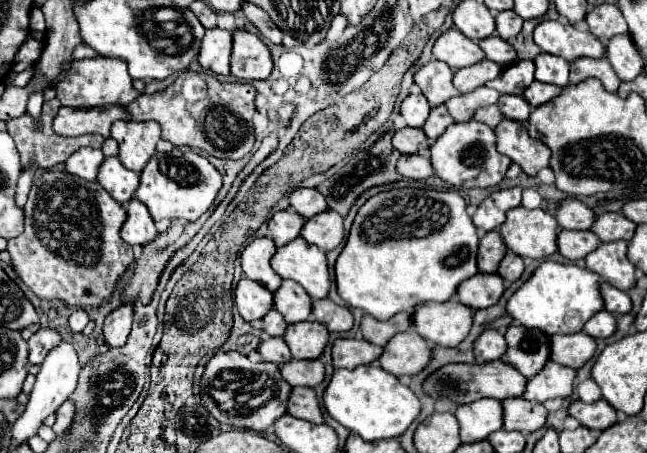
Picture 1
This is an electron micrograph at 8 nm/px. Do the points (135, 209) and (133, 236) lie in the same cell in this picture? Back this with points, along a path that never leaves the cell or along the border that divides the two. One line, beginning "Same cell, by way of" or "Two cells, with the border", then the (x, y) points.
Same cell, by way of (140, 221)

